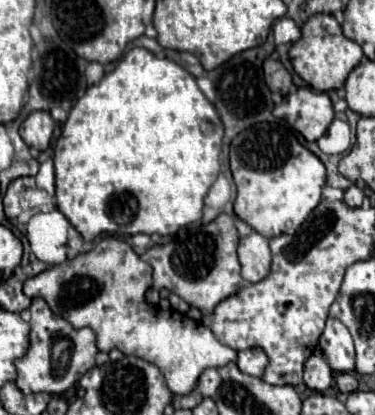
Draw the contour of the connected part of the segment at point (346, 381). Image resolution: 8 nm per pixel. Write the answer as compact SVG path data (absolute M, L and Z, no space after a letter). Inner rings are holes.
M338 373L336 375L336 385L342 393L352 393L358 389L358 381L354 377L354 373Z

